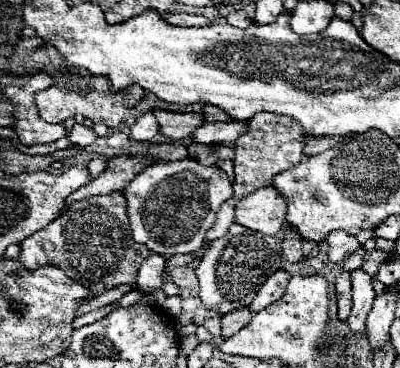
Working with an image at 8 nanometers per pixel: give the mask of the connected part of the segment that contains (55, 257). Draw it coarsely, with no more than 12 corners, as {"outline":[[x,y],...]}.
{"outline":[[121,192],[73,202],[21,242],[91,294],[135,284],[151,252]]}

